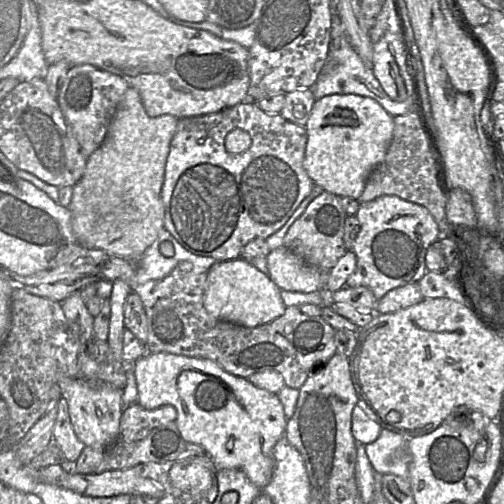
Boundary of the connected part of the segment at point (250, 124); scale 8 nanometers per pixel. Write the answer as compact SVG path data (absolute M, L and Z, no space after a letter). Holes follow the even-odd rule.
M246 100L215 113L178 119L177 128L171 140L170 150L166 159L164 182L161 191L161 200L164 207L164 228L169 231L187 251L193 254L209 256L217 261L231 260L240 257L242 249L249 241L255 238L263 238L266 240L270 235L278 231L288 221L300 203L313 190L315 184L303 167L306 145L307 131L305 126L299 126L286 120L280 113L266 113L251 100ZM234 129L246 131L252 140L249 149L239 154L229 153L224 144L226 135Z

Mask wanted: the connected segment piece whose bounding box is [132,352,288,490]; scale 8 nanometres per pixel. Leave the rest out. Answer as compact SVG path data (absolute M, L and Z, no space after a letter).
M146 352L132 363L137 383L139 403L147 410L163 405L176 409L176 426L182 438L201 446L217 471L236 469L242 471L256 487L263 490L271 481L275 460L273 448L285 436L287 421L284 408L277 394L257 388L247 378L229 374L209 359L188 357L168 352Z

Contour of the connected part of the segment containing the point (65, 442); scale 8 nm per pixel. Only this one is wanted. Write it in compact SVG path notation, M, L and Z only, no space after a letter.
M61 396L56 402L57 417L53 429L53 437L67 462L74 463L85 444L77 437L72 426L67 401Z

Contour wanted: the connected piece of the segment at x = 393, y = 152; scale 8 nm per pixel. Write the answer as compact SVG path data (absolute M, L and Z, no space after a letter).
M412 111L393 117L394 129L384 160L369 175L359 204L373 201L381 196L393 195L425 207L433 216L439 229L439 239L452 237L452 227L446 218L447 196L441 191L436 177L435 165L428 148L425 134L417 115Z

